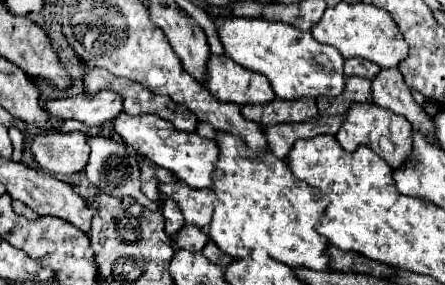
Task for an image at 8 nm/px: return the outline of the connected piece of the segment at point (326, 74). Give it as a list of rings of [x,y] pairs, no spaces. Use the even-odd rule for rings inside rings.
[[[221,17],[215,25],[219,31],[219,39],[223,43],[225,55],[229,55],[233,61],[237,61],[243,67],[265,75],[279,99],[287,99],[287,101],[303,99],[303,97],[317,99],[321,95],[337,97],[345,89],[345,75],[343,75],[343,61],[345,59],[343,59],[343,55],[335,47],[317,43],[309,31],[301,31],[301,29],[287,25],[287,23],[273,23],[273,21],[265,21],[265,19],[245,19],[245,17],[233,17],[233,19]],[[323,53],[325,53],[327,63],[319,61],[319,55],[323,55]]]

